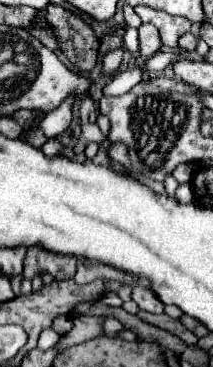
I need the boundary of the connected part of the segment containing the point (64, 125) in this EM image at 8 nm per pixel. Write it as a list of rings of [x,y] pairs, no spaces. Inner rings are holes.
[[[70,95],[57,109],[45,115],[39,124],[39,128],[41,128],[46,137],[60,136],[68,129],[73,118],[71,111],[75,100],[76,96]]]

